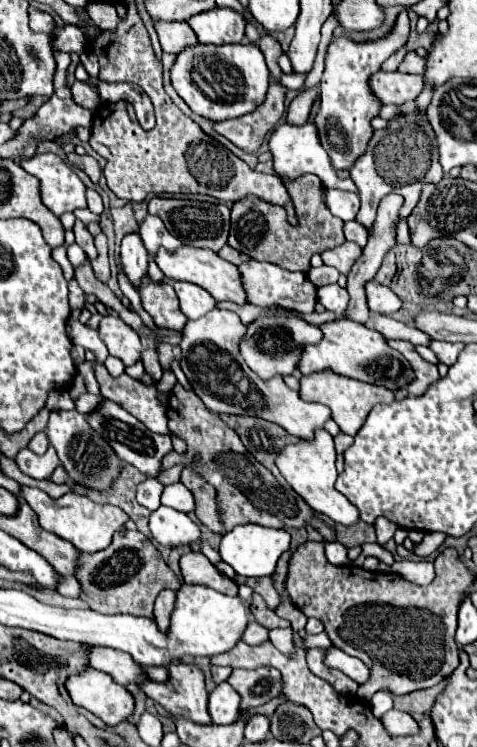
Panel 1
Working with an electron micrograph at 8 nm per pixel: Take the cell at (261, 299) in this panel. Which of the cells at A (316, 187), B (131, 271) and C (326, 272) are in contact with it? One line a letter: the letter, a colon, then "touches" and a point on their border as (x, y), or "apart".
A: touches (278, 265)
B: apart
C: touches (311, 281)

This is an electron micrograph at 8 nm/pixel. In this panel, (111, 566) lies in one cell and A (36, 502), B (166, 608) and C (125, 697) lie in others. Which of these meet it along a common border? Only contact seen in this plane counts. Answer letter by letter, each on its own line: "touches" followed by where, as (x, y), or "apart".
A: touches (107, 546)
B: touches (158, 595)
C: apart

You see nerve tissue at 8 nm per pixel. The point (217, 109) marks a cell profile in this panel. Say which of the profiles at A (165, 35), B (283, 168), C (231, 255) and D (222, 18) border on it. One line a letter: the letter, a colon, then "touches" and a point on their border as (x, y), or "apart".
A: touches (187, 48)
B: apart
C: apart
D: touches (220, 44)

